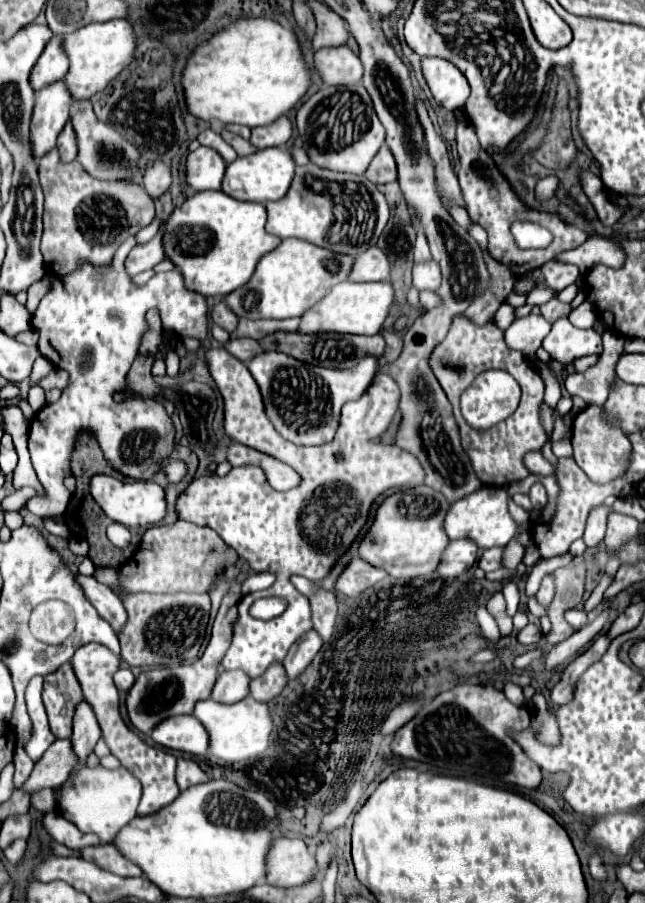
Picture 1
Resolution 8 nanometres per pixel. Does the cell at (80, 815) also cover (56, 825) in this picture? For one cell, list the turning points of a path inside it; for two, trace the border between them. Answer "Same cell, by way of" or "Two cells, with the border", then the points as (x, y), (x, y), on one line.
Two cells, with the border (58, 810), (66, 820), (76, 824), (82, 832), (96, 834), (101, 843)

